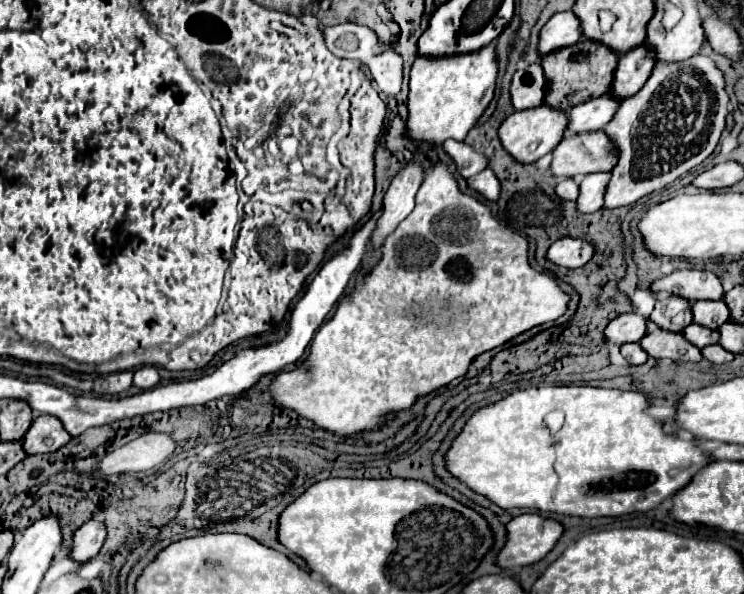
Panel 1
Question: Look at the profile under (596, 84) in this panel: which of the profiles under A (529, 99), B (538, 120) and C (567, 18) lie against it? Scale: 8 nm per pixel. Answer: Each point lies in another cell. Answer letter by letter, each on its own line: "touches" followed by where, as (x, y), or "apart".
A: touches (546, 81)
B: touches (555, 107)
C: touches (557, 48)

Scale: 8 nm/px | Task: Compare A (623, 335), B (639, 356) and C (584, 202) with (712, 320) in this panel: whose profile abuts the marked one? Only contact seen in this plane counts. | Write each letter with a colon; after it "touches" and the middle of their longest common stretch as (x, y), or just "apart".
A: apart
B: apart
C: apart

